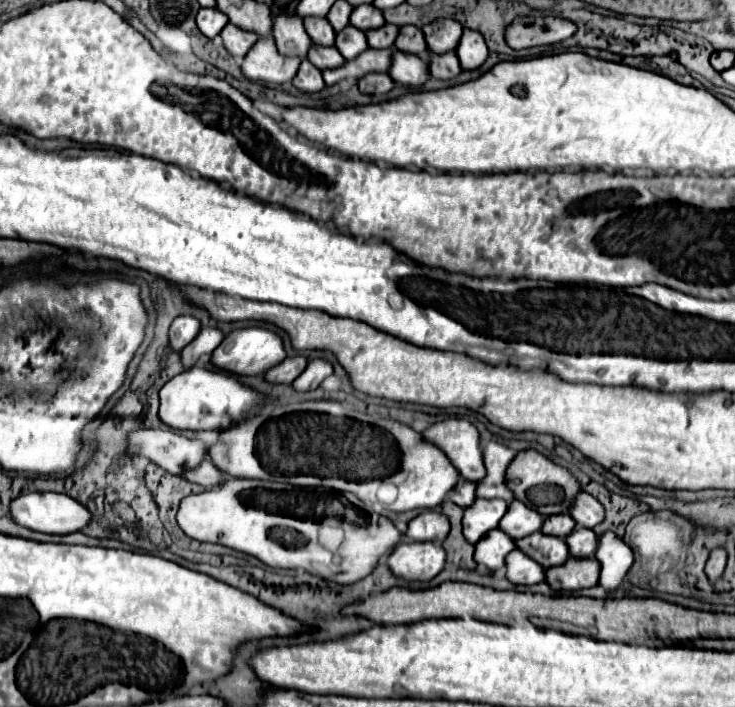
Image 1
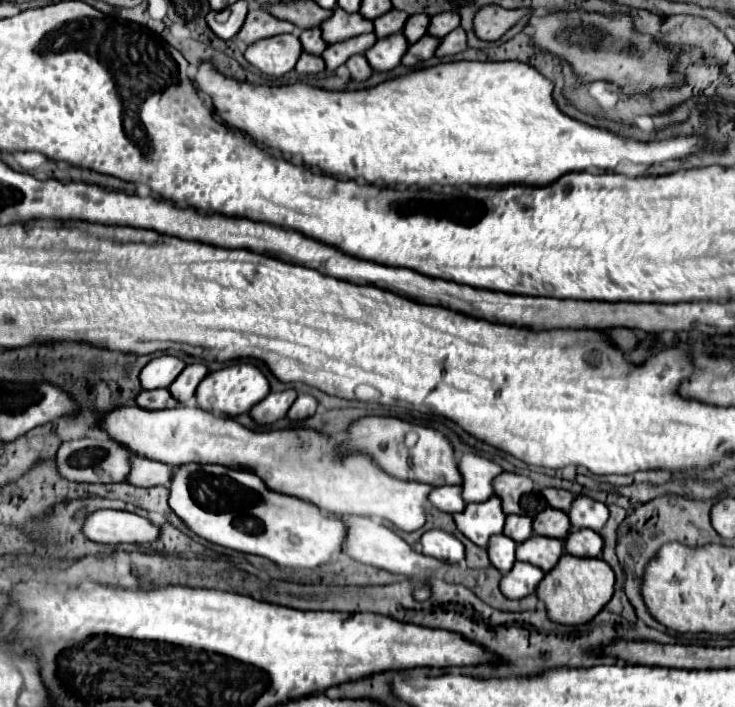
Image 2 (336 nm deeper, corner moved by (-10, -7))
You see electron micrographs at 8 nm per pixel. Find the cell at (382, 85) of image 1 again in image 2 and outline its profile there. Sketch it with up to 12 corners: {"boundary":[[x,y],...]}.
{"boundary":[[367,58],[347,60],[351,80],[363,82],[373,74]]}

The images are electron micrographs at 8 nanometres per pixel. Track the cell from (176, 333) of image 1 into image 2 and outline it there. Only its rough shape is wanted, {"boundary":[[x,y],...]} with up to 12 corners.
{"boundary":[[163,354],[141,370],[145,390],[169,388],[185,362]]}

